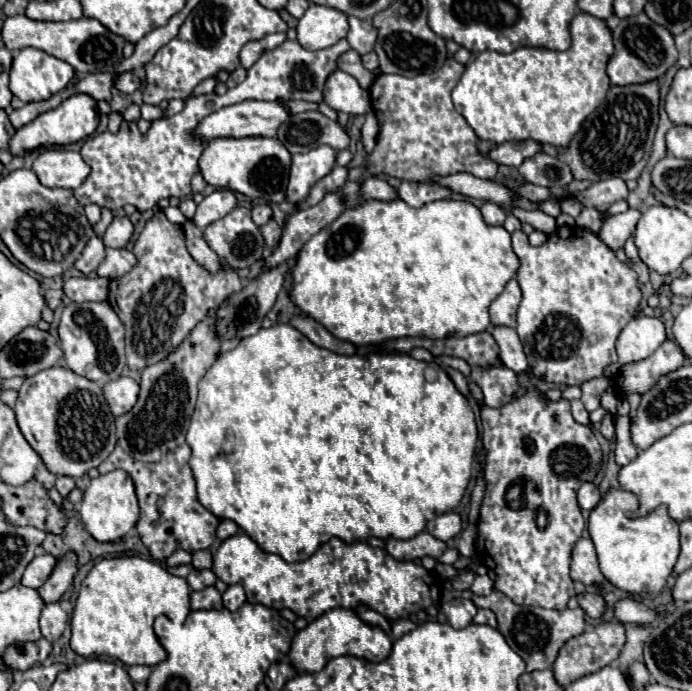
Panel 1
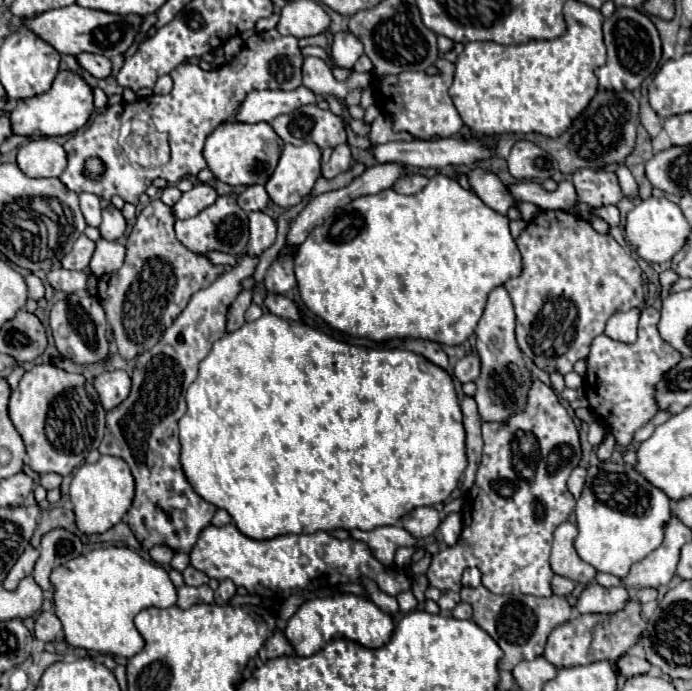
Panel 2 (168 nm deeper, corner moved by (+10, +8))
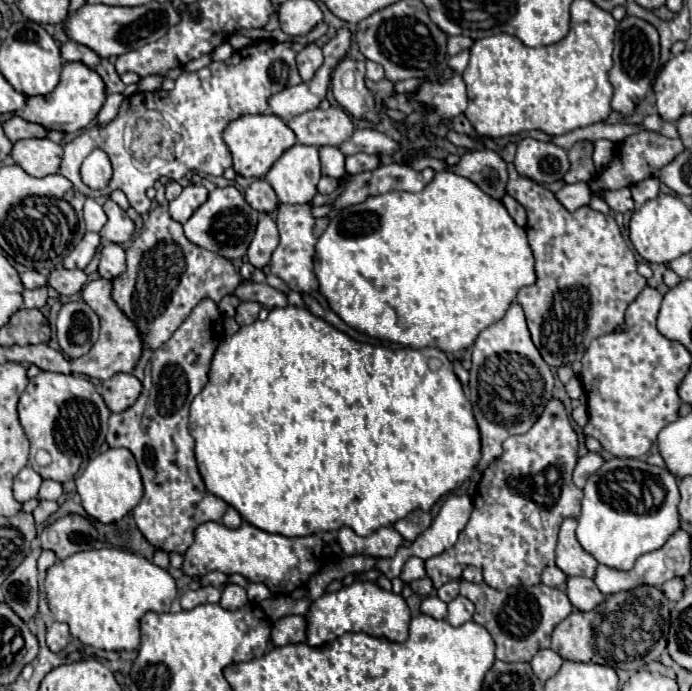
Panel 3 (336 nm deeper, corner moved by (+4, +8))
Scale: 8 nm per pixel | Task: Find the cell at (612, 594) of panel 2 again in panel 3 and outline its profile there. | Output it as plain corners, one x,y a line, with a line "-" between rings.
570,576
566,580
566,594
574,608
578,610
592,610
600,600
604,600
604,594
592,584
590,578
584,576

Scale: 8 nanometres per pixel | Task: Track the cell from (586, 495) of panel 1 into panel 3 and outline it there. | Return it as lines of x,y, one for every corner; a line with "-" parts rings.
588,452
582,458
578,458
574,468
574,484
578,488
584,488
586,480
604,464
604,458
598,452

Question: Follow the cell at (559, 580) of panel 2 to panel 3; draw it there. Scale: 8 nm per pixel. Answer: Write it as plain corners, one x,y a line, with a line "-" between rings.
546,566
542,570
540,578
542,578
542,584
546,584
546,586
564,586
564,582
566,582
566,574
560,572
560,568
556,568
556,566

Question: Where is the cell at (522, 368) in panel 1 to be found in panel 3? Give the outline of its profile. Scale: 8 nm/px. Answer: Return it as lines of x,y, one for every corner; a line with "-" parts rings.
550,400
540,416
540,420
520,436
512,436
504,442
504,452
500,460
494,460
482,474
473,497
473,509
466,528
460,532
458,542
442,552
440,556
426,560
426,572
440,588
448,580
460,580
466,566
476,566
484,572
484,582
496,590
508,590
510,586
528,586
540,582
540,572
554,564
556,534
564,518
578,518
582,490
572,482
572,470
578,460
578,438
570,426
568,414
560,400

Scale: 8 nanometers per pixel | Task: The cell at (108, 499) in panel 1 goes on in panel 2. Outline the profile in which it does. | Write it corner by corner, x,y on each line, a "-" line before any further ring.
100,456
94,464
84,464
72,478
70,500
74,504
76,526
84,534
102,534
116,526
128,512
134,498
134,478
128,464
116,456

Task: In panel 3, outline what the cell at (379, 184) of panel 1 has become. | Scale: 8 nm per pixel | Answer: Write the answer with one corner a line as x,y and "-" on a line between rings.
322,176
320,182
318,182
318,194
332,194
334,190
338,188
338,180
336,178
328,178
328,176

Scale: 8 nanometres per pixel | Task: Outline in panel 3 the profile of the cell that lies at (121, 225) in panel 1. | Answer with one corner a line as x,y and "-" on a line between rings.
106,200
104,202
104,212
108,216
108,222
104,224
104,228
100,230
100,236
108,242
114,244
126,244
132,238
134,232
134,222
128,218
128,214
114,202
114,200

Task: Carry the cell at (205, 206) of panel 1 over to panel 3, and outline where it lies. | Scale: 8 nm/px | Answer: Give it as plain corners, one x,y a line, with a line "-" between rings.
188,184
188,186
182,190
182,194
170,202
170,216
172,216
176,222
184,224
184,222
192,216
192,212
194,212
200,204
204,204
206,198
208,198
208,190
206,190
202,184

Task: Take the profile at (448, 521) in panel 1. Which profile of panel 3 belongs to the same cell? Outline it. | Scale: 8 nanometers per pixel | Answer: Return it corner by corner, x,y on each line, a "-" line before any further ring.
410,512
406,518
394,522
392,528
398,530
404,540
414,542
416,536
418,536
418,532
420,532
424,526
428,526
430,520
432,520
432,516
430,516
428,512

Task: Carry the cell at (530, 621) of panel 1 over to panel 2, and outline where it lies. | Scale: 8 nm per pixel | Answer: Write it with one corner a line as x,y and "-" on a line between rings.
484,586
462,588
460,596
472,606
472,620
484,628
504,650
504,658
498,662
500,670
512,670
522,660
534,660
536,656
542,656
548,634
560,624
568,622
572,616
572,606
562,596
498,596

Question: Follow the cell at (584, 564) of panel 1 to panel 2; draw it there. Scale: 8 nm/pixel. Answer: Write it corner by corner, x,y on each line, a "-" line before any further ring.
564,522
556,528
550,566
552,566
554,574
566,576
566,578
574,580
576,584
588,584
594,580
596,570
578,556
576,548
574,548
576,536
578,536
578,530
570,522

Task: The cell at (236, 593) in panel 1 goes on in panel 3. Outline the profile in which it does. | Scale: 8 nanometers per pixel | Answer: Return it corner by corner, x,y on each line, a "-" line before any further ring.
228,584
226,590
222,592
220,606
226,608
226,610
236,610
236,608
242,608
246,602
248,602
246,590
242,586
238,586
238,584

